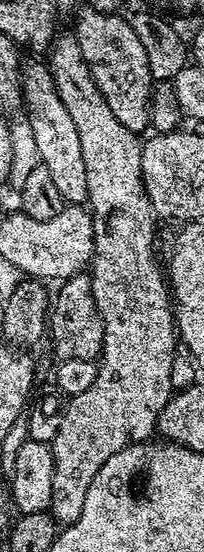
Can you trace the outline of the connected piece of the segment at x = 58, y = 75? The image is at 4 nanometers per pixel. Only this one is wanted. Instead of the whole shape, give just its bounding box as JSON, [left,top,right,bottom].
[47,34,179,526]

